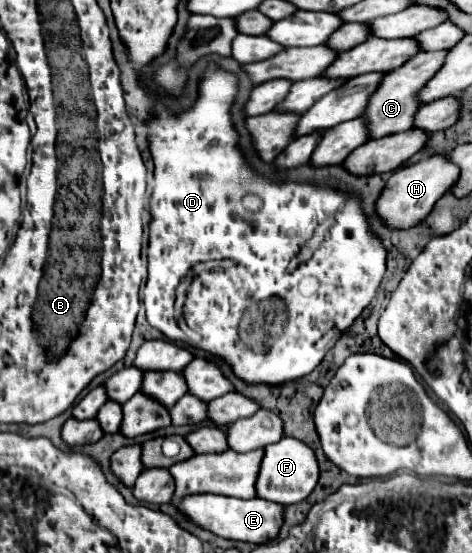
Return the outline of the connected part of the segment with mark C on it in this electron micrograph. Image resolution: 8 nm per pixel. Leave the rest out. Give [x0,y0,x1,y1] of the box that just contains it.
[365,50,449,138]

